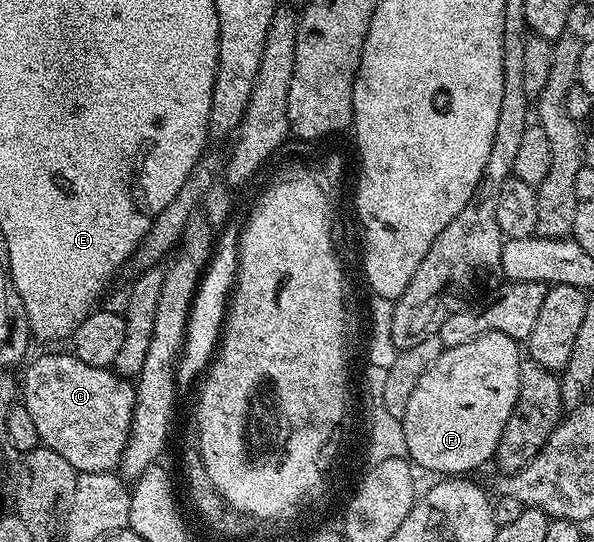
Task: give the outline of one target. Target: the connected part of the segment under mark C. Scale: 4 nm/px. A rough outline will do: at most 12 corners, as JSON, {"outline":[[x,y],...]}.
{"outline":[[48,352],[22,376],[43,447],[82,472],[119,465],[131,379]]}

